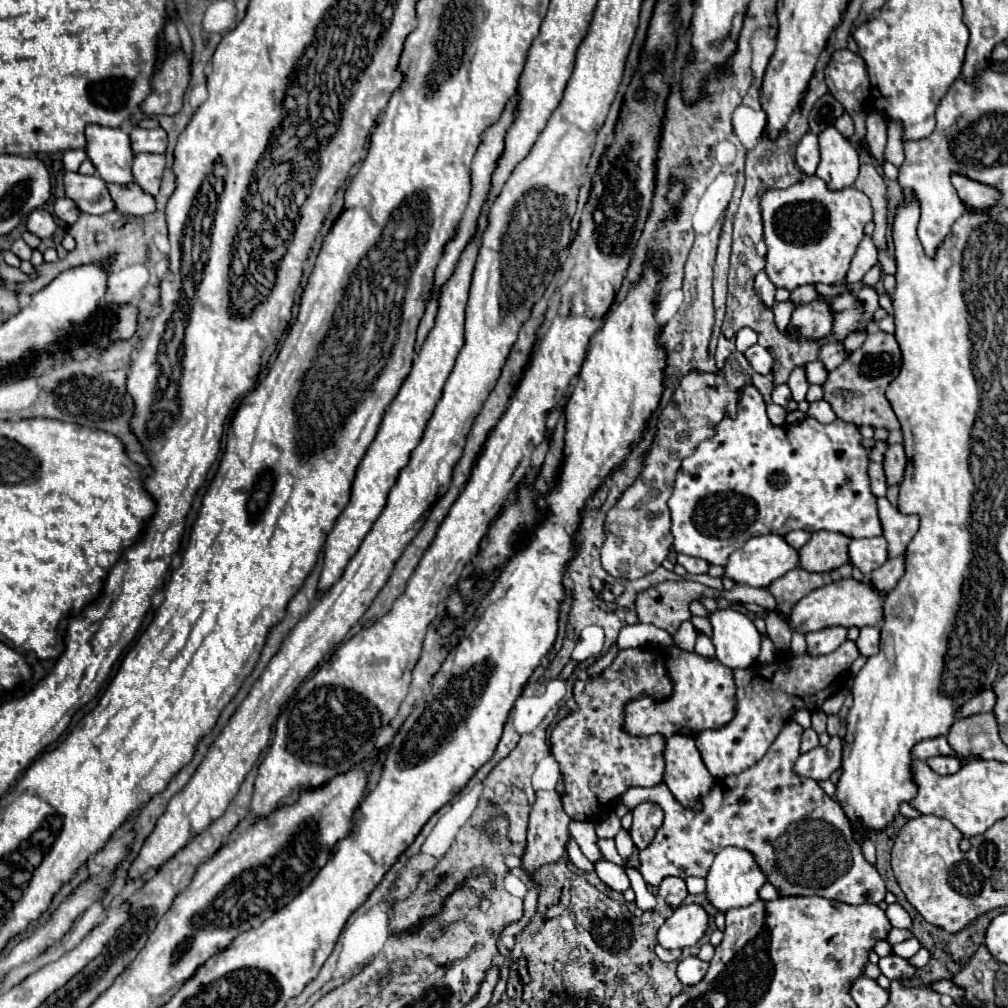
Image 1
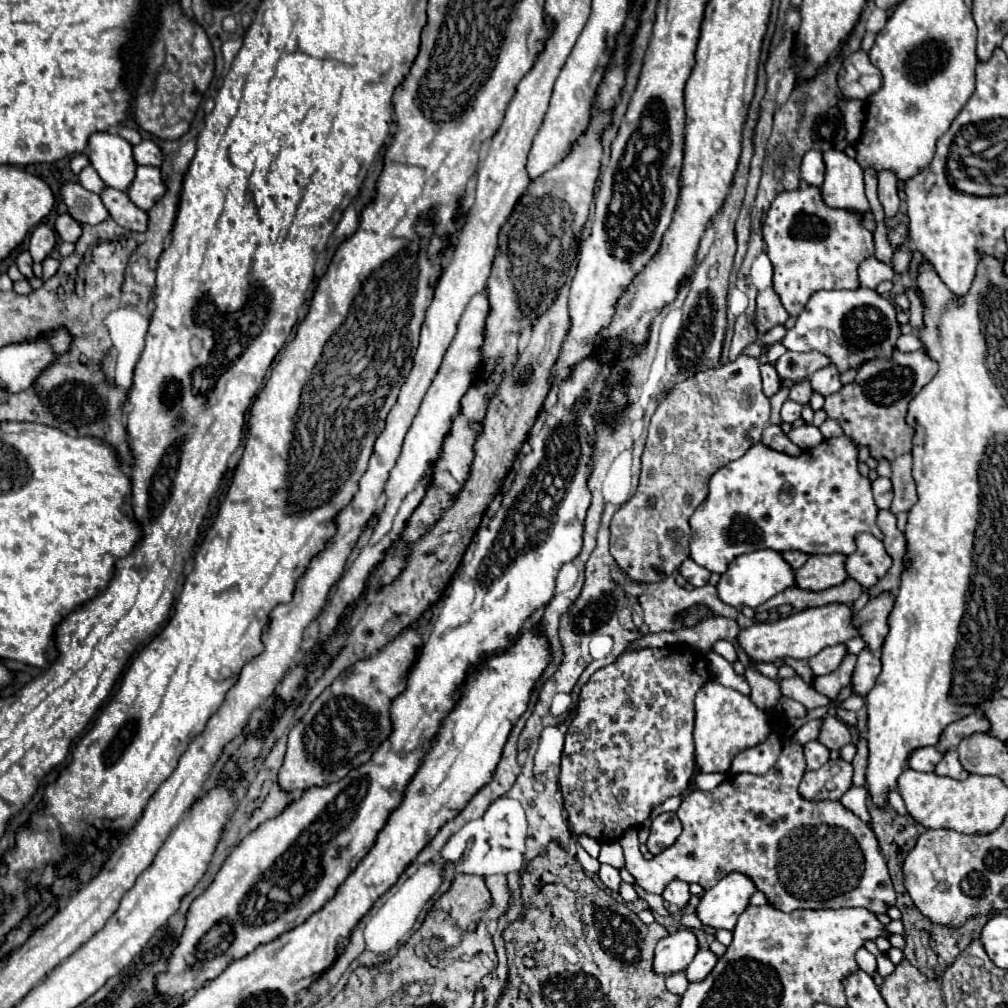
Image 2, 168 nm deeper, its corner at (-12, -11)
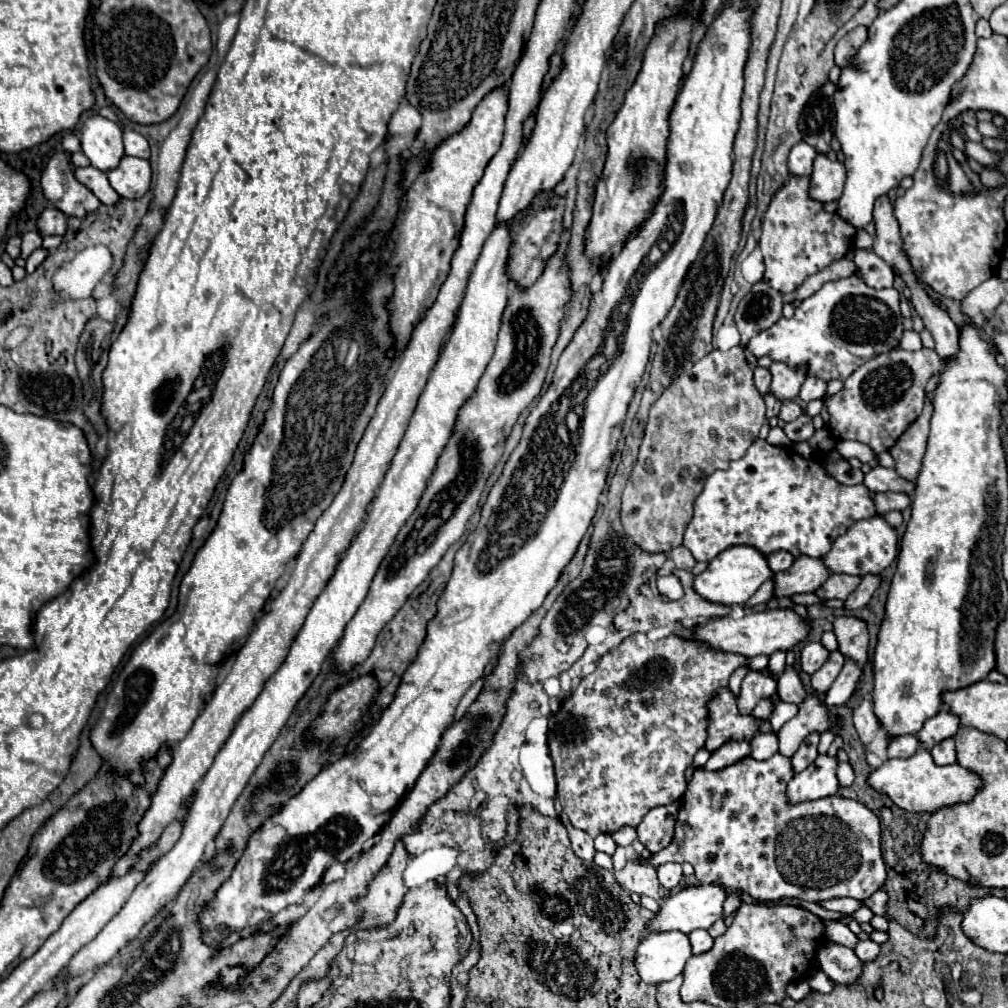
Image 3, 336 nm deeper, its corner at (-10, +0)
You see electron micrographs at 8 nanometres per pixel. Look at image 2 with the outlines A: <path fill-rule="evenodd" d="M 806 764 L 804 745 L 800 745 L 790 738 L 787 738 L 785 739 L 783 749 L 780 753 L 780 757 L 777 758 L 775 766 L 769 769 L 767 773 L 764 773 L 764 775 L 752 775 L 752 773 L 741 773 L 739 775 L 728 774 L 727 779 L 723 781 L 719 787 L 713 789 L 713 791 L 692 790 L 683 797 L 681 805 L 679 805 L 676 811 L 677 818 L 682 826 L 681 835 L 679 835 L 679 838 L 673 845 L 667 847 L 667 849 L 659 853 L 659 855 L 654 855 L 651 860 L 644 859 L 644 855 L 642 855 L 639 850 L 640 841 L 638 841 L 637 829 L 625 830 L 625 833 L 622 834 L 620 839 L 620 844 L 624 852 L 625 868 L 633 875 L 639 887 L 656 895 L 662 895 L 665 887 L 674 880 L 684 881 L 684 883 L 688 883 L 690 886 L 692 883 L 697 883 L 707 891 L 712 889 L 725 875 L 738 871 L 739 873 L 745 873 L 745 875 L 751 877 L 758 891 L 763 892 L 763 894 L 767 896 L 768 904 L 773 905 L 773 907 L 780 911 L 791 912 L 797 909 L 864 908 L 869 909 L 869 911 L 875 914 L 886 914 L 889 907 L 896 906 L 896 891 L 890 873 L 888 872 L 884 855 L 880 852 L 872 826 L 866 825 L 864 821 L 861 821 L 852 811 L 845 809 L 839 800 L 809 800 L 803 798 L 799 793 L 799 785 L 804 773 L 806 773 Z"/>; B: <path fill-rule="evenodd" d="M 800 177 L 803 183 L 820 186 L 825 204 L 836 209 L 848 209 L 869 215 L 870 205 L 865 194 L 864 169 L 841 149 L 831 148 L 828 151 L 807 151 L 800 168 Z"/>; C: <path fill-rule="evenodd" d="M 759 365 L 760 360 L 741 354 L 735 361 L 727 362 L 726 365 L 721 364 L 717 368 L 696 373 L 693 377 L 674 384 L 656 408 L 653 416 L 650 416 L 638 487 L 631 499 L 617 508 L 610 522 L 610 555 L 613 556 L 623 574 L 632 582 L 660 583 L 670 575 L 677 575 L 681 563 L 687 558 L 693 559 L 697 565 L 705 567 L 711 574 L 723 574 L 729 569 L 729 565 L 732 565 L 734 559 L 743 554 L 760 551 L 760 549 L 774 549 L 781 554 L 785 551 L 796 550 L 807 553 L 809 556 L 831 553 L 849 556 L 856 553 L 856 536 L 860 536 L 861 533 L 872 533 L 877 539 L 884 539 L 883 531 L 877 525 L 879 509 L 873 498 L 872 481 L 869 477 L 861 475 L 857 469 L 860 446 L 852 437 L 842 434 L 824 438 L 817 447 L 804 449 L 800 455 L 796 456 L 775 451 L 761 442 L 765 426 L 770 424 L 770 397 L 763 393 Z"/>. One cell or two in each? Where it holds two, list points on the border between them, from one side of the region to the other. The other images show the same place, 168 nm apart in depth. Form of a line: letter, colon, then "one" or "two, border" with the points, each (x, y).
A: one
B: two, border (823, 153), (825, 169), (824, 178), (820, 185)
C: two, border (760, 442), (721, 466), (709, 478), (706, 496), (687, 519), (690, 557)

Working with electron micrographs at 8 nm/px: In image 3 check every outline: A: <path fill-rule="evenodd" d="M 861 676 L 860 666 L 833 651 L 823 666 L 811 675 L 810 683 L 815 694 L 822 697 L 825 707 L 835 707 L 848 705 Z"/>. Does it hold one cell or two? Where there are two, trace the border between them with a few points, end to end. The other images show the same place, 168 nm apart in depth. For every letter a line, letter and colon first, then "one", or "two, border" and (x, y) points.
A: two, border (846, 660), (834, 679), (822, 697)

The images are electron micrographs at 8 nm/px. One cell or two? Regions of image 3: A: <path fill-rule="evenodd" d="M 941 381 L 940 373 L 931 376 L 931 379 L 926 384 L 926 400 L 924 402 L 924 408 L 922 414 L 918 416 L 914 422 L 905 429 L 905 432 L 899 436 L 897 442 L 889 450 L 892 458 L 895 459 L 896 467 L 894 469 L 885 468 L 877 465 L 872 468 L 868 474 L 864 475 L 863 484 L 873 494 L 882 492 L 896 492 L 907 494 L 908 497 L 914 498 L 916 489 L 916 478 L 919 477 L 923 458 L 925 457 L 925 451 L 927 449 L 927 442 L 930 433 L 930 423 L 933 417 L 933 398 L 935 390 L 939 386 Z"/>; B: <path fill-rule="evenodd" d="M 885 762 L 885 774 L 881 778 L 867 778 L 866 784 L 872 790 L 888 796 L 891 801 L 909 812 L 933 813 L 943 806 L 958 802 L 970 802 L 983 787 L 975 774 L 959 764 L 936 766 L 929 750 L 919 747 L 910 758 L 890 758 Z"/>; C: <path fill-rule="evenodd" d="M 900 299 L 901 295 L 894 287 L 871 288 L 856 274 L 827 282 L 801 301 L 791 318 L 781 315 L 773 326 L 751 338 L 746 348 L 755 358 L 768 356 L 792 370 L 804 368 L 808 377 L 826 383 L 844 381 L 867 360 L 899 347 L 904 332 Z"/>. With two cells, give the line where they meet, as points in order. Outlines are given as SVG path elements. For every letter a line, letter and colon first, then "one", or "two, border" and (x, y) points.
A: two, border (893, 469), (902, 477), (915, 483)
B: one
C: one

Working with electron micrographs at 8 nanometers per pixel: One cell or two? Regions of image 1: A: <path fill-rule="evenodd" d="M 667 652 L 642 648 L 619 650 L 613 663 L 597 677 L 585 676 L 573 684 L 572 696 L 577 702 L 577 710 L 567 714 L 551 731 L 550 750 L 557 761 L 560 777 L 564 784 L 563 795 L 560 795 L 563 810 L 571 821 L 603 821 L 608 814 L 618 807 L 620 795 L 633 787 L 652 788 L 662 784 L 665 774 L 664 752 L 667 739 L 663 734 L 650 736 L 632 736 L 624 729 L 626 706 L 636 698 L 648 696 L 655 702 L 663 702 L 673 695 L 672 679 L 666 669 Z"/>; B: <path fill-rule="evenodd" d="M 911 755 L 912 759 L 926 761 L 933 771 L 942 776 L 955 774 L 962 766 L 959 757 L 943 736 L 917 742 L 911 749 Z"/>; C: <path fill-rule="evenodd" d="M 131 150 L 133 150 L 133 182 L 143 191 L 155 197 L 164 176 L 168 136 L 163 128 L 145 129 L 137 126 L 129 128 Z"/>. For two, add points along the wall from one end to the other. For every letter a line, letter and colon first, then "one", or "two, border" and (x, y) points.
A: one
B: two, border (955, 755), (936, 755), (925, 760)
C: two, border (134, 154), (137, 152), (163, 154)

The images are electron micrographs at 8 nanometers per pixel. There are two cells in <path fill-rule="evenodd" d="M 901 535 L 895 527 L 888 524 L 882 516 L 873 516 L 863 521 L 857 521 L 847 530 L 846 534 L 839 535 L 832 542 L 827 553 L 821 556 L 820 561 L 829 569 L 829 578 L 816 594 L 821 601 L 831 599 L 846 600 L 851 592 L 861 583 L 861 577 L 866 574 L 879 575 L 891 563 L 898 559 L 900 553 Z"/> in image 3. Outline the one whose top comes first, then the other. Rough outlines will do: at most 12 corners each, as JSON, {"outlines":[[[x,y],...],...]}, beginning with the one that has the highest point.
{"outlines":[[[882,516],[857,521],[820,561],[832,574],[879,575],[901,535]],[[829,574],[816,594],[821,601],[846,600],[861,577]]]}

